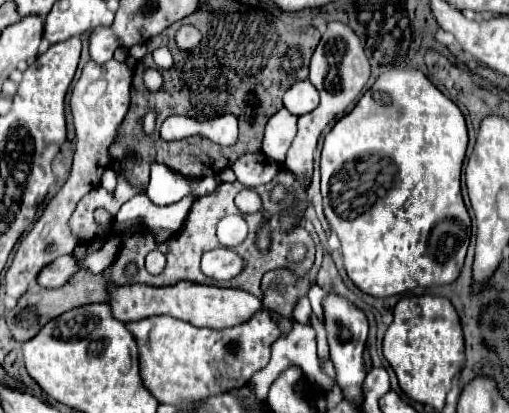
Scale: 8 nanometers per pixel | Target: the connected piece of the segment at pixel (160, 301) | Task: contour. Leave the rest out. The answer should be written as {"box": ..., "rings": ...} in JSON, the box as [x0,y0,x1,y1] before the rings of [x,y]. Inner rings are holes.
{"box":[110,283,262,329],"rings":[[[176,283],[174,287],[150,287],[150,285],[124,285],[112,289],[110,307],[114,317],[122,323],[134,323],[144,317],[152,315],[170,315],[182,319],[194,327],[208,327],[208,329],[228,329],[249,320],[254,313],[262,309],[261,301],[248,291],[242,289],[224,289],[216,285],[196,285],[196,283]]]}

